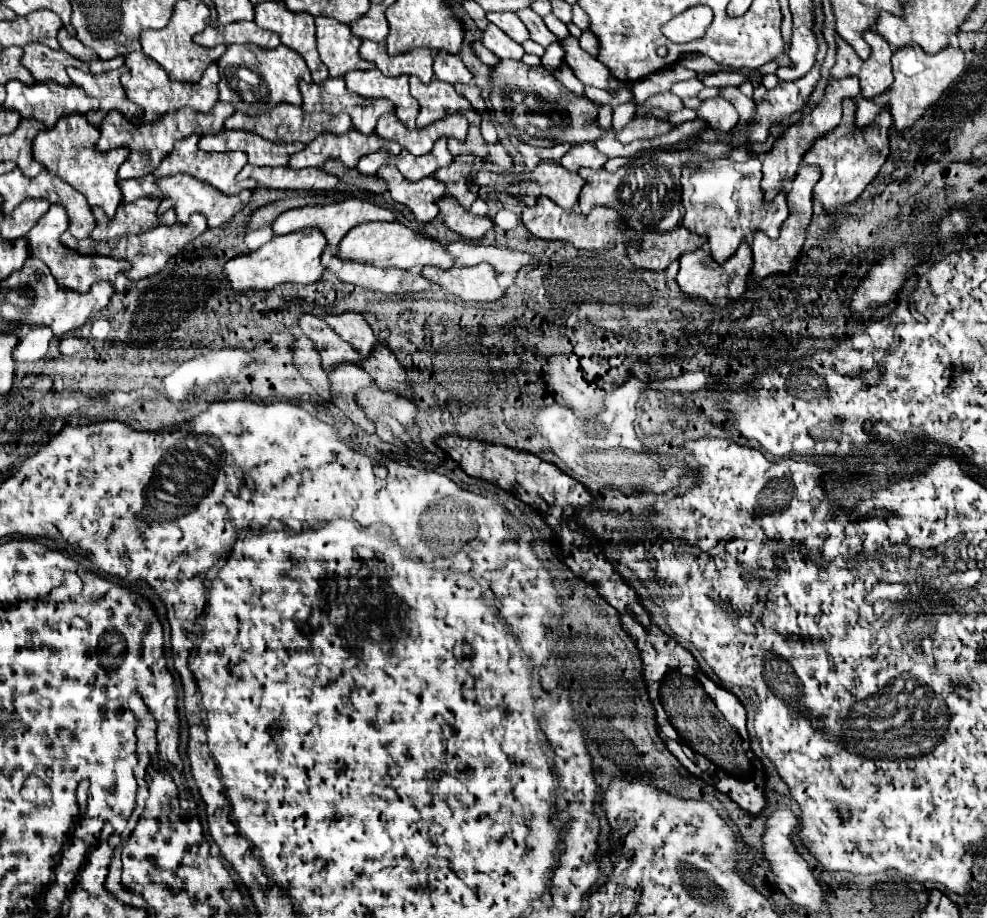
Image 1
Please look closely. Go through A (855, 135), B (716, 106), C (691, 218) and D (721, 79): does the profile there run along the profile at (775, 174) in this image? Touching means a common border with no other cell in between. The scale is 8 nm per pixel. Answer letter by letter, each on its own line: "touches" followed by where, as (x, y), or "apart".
A: touches (831, 129)
B: apart
C: touches (762, 188)
D: apart

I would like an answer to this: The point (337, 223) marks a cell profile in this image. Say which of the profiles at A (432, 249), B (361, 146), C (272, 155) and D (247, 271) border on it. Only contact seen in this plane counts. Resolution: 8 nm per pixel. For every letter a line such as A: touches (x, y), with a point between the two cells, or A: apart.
A: touches (358, 226)
B: apart
C: apart
D: touches (303, 229)

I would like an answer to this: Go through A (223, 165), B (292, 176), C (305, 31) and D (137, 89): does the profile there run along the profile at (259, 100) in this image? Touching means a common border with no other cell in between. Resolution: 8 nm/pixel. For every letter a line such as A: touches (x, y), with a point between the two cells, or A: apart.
A: apart
B: apart
C: touches (302, 58)
D: touches (217, 87)

